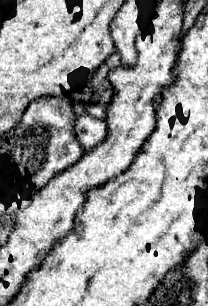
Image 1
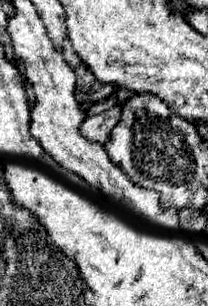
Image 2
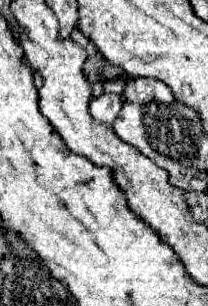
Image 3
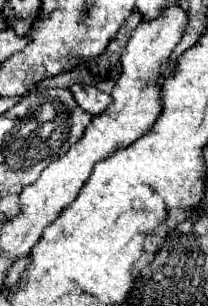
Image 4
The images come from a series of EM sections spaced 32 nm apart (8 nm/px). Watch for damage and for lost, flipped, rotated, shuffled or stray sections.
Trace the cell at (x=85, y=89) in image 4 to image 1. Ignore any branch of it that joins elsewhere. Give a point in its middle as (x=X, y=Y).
(x=90, y=131)

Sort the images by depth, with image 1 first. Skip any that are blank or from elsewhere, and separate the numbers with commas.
1, 3, 2, 4

